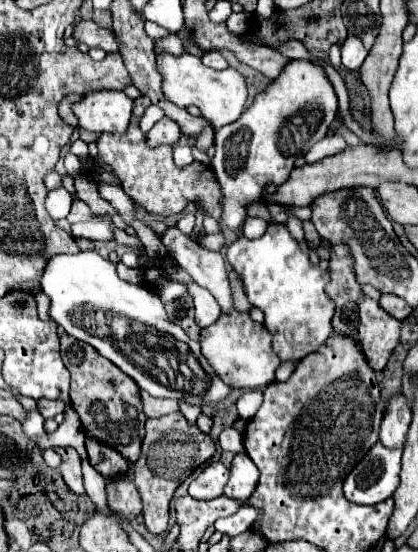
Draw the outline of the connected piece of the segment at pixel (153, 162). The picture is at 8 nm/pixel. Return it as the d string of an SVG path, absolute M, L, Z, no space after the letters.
M140 96L134 100L136 104L136 112L130 118L128 130L124 134L100 134L100 138L96 140L100 156L104 162L108 162L112 166L112 170L118 174L124 192L134 198L136 202L140 202L150 214L158 214L158 216L176 216L180 214L188 202L194 202L196 198L200 198L208 210L208 214L216 220L220 220L222 216L222 190L220 184L212 172L212 168L208 164L202 162L192 162L186 168L178 168L172 162L172 148L170 146L160 146L158 150L150 150L146 146L146 138L144 132L140 130L138 122L144 114L144 110L150 106L150 98Z

